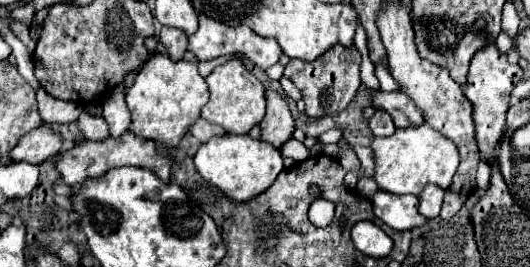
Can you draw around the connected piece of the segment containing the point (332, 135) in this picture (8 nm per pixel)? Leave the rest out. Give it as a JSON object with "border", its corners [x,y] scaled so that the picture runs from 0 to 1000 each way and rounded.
{"border":[[[623,479],[604,509],[604,539],[638,539],[645,517],[649,487],[645,479]]]}

